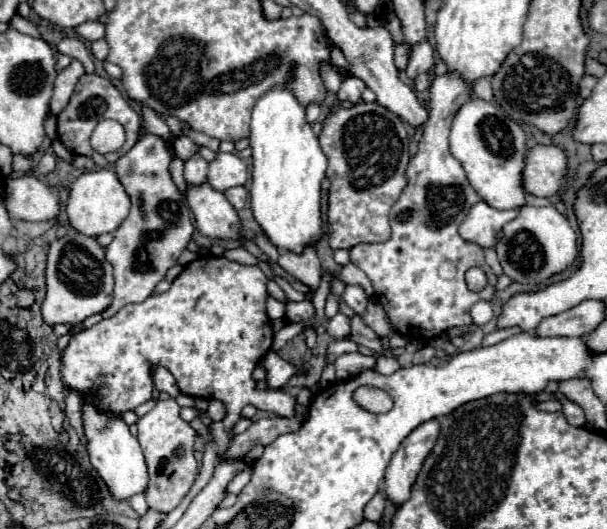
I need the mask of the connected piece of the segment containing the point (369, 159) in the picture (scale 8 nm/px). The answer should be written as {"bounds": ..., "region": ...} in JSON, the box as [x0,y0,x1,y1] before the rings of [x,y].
{"bounds":[319,102,409,250],"region":[[[359,102],[327,114],[319,144],[329,158],[325,176],[331,182],[327,208],[327,236],[333,250],[363,242],[385,242],[391,236],[389,210],[405,188],[409,138],[397,114],[377,102]]]}

